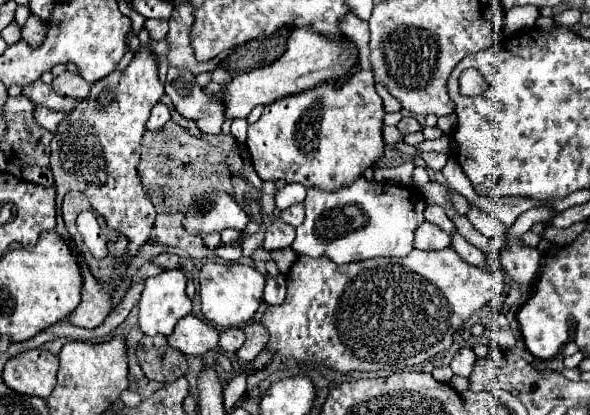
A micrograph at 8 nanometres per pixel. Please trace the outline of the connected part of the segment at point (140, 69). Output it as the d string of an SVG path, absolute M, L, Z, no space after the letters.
M140 50L124 72L112 72L92 84L88 98L60 122L50 144L50 170L58 192L58 210L68 190L84 192L94 212L106 220L106 226L130 238L130 256L148 240L156 218L156 210L140 184L136 164L148 114L162 94L164 86L158 80L154 56L148 50Z

